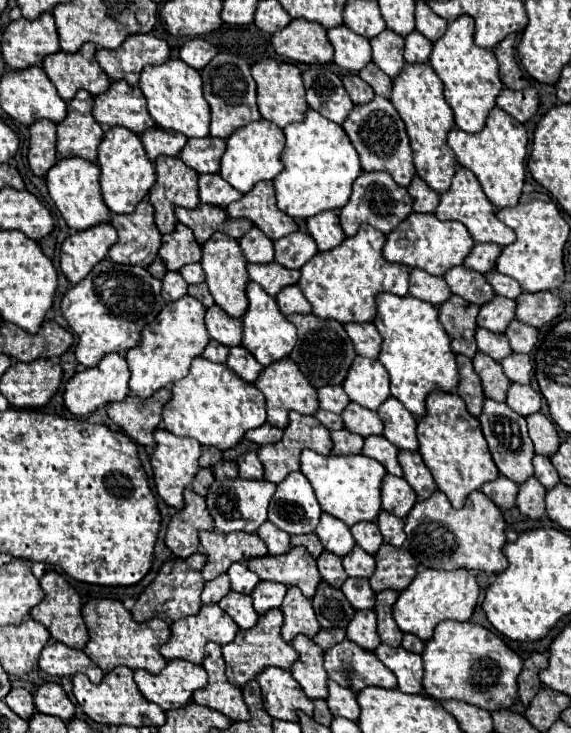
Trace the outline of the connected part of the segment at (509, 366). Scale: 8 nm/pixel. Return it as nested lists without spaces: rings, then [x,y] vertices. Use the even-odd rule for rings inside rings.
[[[512,353],[512,357],[506,357],[500,365],[510,381],[520,385],[528,385],[532,381],[532,363],[528,355]]]

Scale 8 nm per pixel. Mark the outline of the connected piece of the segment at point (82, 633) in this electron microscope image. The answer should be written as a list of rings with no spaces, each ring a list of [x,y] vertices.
[[[48,571],[42,579],[40,579],[40,585],[42,585],[42,591],[46,593],[44,601],[40,605],[36,605],[30,613],[30,617],[38,623],[42,623],[52,639],[72,647],[72,649],[84,649],[86,641],[88,641],[88,629],[86,629],[86,623],[82,619],[82,603],[80,603],[80,595],[74,591],[74,587],[56,571]]]

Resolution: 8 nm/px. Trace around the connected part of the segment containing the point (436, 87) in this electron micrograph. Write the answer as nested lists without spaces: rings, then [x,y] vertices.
[[[406,65],[406,69],[402,69],[402,73],[394,79],[390,101],[406,123],[418,177],[436,193],[446,193],[456,173],[454,151],[448,145],[448,133],[454,129],[454,111],[442,95],[440,77],[432,73],[430,65]]]

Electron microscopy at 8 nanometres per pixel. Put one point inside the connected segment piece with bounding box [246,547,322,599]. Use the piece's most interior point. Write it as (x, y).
(298, 568)

